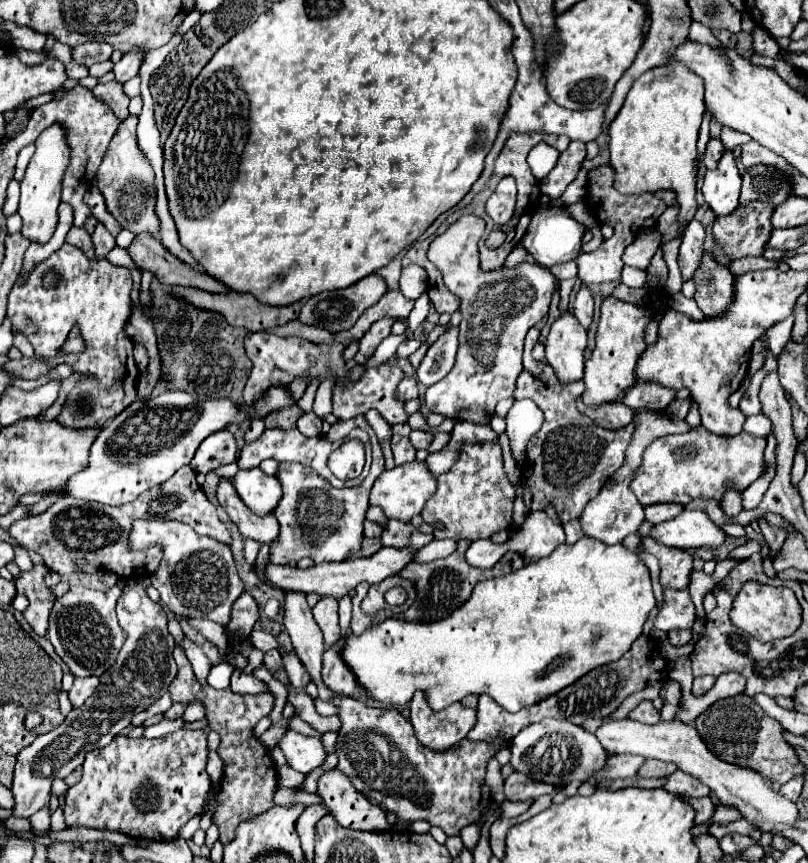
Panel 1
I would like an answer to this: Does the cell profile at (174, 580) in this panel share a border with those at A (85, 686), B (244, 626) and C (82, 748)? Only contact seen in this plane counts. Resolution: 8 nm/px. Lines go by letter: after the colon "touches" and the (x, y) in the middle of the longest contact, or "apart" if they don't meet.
A: apart
B: touches (232, 606)
C: touches (164, 607)

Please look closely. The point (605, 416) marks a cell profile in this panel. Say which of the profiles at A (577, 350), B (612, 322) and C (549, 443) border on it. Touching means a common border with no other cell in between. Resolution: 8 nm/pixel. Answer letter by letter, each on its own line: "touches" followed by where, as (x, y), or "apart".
A: apart
B: touches (596, 405)
C: touches (598, 423)

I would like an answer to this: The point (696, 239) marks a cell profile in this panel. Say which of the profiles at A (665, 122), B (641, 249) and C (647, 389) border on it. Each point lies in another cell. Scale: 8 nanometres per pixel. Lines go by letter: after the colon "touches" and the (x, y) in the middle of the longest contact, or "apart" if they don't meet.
A: touches (686, 226)
B: apart
C: apart

